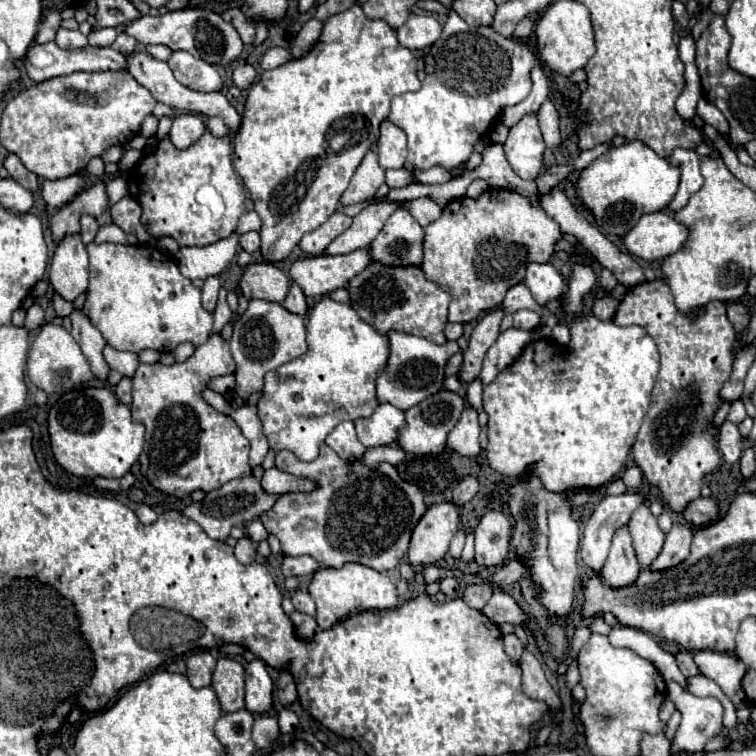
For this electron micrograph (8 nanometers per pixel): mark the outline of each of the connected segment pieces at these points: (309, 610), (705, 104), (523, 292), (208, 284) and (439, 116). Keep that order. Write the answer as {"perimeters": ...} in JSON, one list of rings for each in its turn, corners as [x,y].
{"perimeters":[[[[296,589],[296,591],[294,591],[294,595],[292,595],[292,603],[294,603],[296,611],[306,613],[306,615],[310,615],[310,617],[314,617],[314,615],[316,615],[316,605],[314,605],[312,597],[308,595],[308,591]]],[[[704,97],[698,101],[698,117],[704,123],[712,125],[714,129],[718,129],[722,135],[728,135],[728,121],[726,121],[726,117]]],[[[524,283],[514,285],[512,289],[508,289],[508,293],[506,293],[506,297],[504,297],[504,303],[502,303],[502,309],[506,311],[506,317],[504,317],[502,325],[500,325],[502,331],[512,327],[512,315],[514,315],[514,311],[518,311],[518,309],[532,309],[532,311],[538,311],[542,317],[546,317],[546,313],[548,313],[544,307],[536,305],[536,301],[532,299],[530,289],[528,289]]],[[[208,277],[204,281],[204,287],[202,287],[202,301],[204,301],[204,309],[212,311],[216,307],[216,301],[218,301],[218,289],[220,289],[220,281],[218,277]]],[[[450,11],[440,39],[426,55],[426,79],[422,81],[422,89],[418,93],[402,93],[392,99],[388,119],[408,135],[408,157],[404,167],[424,171],[442,165],[444,169],[456,169],[466,163],[480,137],[496,127],[494,123],[502,109],[506,105],[520,103],[530,93],[530,71],[536,63],[536,55],[532,55],[528,45],[512,37],[500,37],[492,27],[470,27],[458,13]]]]}

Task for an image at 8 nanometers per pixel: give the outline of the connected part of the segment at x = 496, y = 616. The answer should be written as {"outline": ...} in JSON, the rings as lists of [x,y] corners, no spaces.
{"outline":[[[494,593],[488,605],[484,605],[482,613],[496,625],[502,625],[502,623],[522,625],[526,621],[526,615],[508,593]]]}

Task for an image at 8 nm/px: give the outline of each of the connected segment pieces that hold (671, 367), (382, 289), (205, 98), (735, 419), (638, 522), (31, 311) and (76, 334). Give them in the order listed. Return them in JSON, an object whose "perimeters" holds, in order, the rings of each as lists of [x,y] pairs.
{"perimeters":[[[[654,279],[644,285],[628,289],[626,297],[622,299],[616,311],[614,323],[616,325],[642,325],[658,345],[658,353],[660,353],[658,383],[654,387],[650,411],[644,417],[636,443],[632,447],[632,455],[634,455],[636,465],[642,469],[644,477],[662,491],[662,499],[670,505],[670,509],[674,513],[682,513],[690,501],[700,497],[702,479],[706,471],[718,469],[718,463],[720,463],[720,453],[714,443],[718,429],[712,427],[710,421],[716,409],[720,407],[718,393],[722,385],[728,381],[732,373],[732,363],[734,363],[734,357],[730,351],[736,339],[736,331],[732,329],[732,323],[726,317],[726,303],[720,303],[720,301],[708,303],[704,313],[700,313],[696,321],[690,321],[688,317],[678,313],[670,287],[662,283],[660,279]]],[[[370,263],[362,273],[350,281],[350,303],[358,315],[374,325],[380,333],[404,331],[430,339],[434,343],[444,343],[444,323],[448,317],[450,295],[442,291],[436,283],[424,277],[420,267],[384,267],[380,263]]],[[[134,51],[134,53],[128,53],[128,71],[132,73],[132,77],[134,77],[140,85],[144,85],[144,87],[152,93],[152,97],[154,97],[156,101],[166,103],[166,105],[170,105],[172,109],[180,109],[180,111],[184,111],[184,113],[192,111],[192,113],[204,113],[204,115],[208,115],[208,117],[218,115],[218,117],[224,119],[224,123],[226,123],[226,127],[230,127],[230,131],[234,131],[234,133],[238,131],[242,117],[240,117],[238,111],[230,105],[230,101],[226,99],[224,93],[200,93],[200,91],[192,91],[192,89],[184,87],[182,83],[176,81],[176,77],[172,75],[172,69],[168,67],[166,61],[158,61],[158,59],[154,59],[152,55],[136,53],[136,51]]],[[[740,399],[733,402],[727,420],[738,425],[747,416],[744,404]]],[[[638,505],[628,521],[628,531],[632,533],[632,545],[636,549],[636,557],[640,565],[646,569],[658,557],[664,545],[664,533],[658,527],[656,517],[650,513],[648,505]]],[[[28,307],[26,311],[26,329],[36,329],[38,325],[44,323],[44,311],[42,307]]],[[[74,309],[70,313],[70,319],[72,319],[72,337],[76,339],[76,343],[80,345],[84,357],[88,359],[94,375],[100,379],[100,381],[106,381],[108,377],[108,365],[102,357],[102,349],[106,345],[104,337],[100,335],[98,329],[92,327],[92,323],[88,321],[88,317],[80,311],[80,309]]]]}

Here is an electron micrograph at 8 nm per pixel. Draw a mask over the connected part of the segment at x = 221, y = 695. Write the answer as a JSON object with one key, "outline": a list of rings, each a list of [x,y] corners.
{"outline":[[[222,657],[212,675],[212,689],[216,691],[224,713],[244,709],[244,665]]]}

